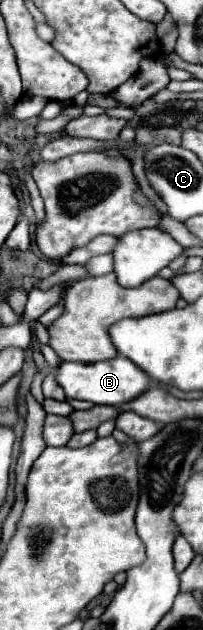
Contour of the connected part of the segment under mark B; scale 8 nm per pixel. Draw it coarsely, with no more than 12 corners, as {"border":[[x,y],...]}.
{"border":[[129,358],[63,362],[67,398],[121,406],[151,386]]}

